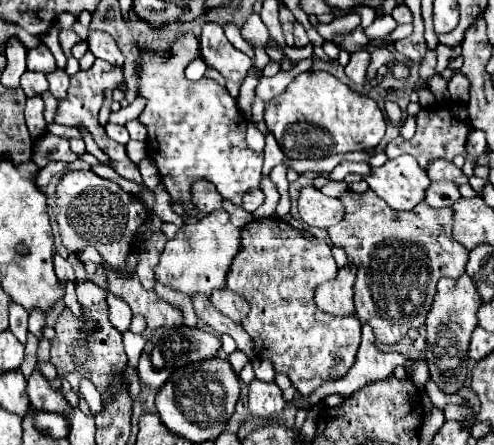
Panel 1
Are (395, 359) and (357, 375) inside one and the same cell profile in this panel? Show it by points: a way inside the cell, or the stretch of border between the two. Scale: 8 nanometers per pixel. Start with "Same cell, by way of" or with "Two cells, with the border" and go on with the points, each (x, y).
Same cell, by way of (377, 371)

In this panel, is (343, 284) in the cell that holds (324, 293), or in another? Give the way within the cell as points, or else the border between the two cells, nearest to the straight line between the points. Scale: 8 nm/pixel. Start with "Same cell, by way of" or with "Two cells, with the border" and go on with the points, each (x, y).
Same cell, by way of (332, 283)

